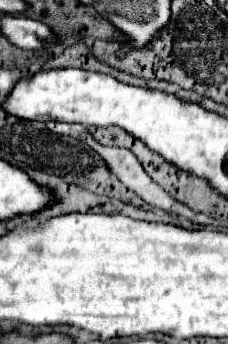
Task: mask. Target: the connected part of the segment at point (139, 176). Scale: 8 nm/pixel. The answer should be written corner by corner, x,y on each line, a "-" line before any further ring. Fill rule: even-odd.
49,121
49,123
47,123
47,129
53,131
53,133
57,133
57,135
69,135
69,137
75,137
75,139
79,139
79,141
85,141
93,151
97,151
97,153
101,155
101,159
105,161
109,173
111,173
119,183
123,183
129,191
133,191
137,197
141,197
145,203
149,203
149,205
153,205
153,207
159,207
159,209
163,209
163,211
167,211
167,213
173,213
173,215
187,215
187,217
191,217
191,211
189,211
183,203
179,205
179,203
177,203
173,197
169,197
149,175
145,175
145,169
141,167
139,159
137,159
129,149
125,149
125,147
105,147
105,145
97,143
97,141
91,137
91,133
87,131
85,125
69,125
69,123
-
63,125
67,125
67,129
65,129

